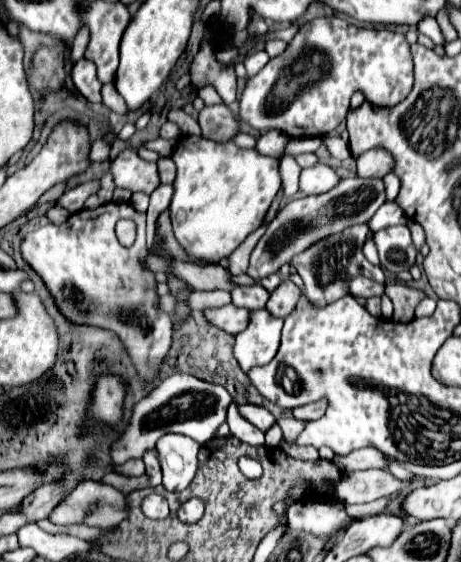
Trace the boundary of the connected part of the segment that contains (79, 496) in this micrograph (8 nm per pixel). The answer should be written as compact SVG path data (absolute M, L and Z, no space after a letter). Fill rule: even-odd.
M81 481L47 519L55 525L91 525L107 529L123 521L123 517L127 517L127 513L123 513L123 493L97 481Z

